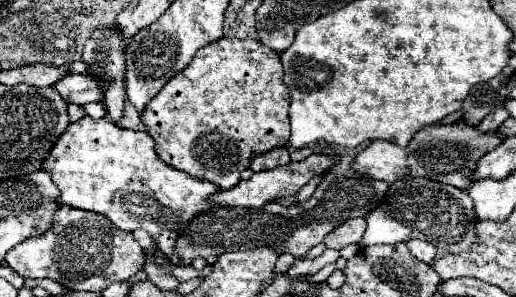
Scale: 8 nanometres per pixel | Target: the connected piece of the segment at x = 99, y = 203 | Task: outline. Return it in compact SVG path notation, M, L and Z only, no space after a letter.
M86 115L70 123L42 169L54 177L62 205L106 215L122 231L146 229L160 251L166 253L174 265L182 265L174 251L176 239L194 217L218 209L210 197L218 193L220 187L166 165L154 145L154 139L144 131L120 129L106 117L94 121Z

